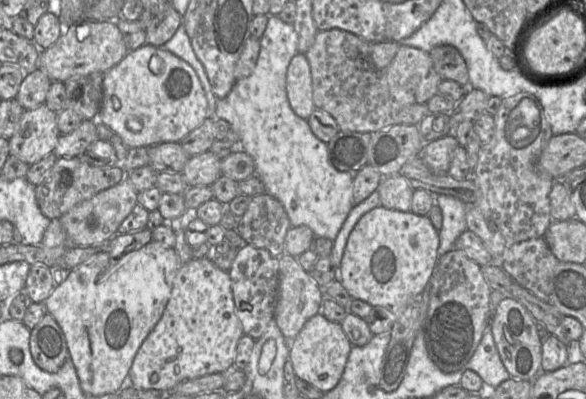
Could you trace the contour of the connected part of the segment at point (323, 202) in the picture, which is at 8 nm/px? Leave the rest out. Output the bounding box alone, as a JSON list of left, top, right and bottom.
[216,17,355,240]

